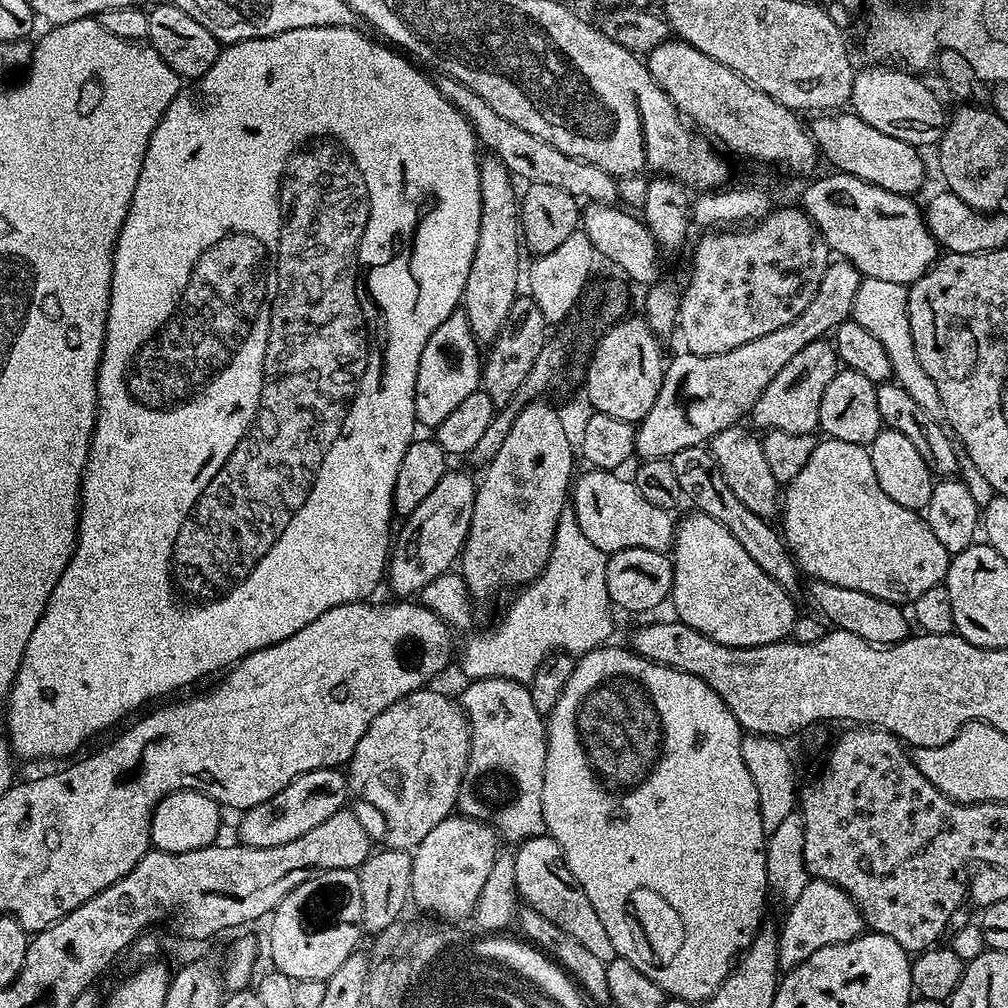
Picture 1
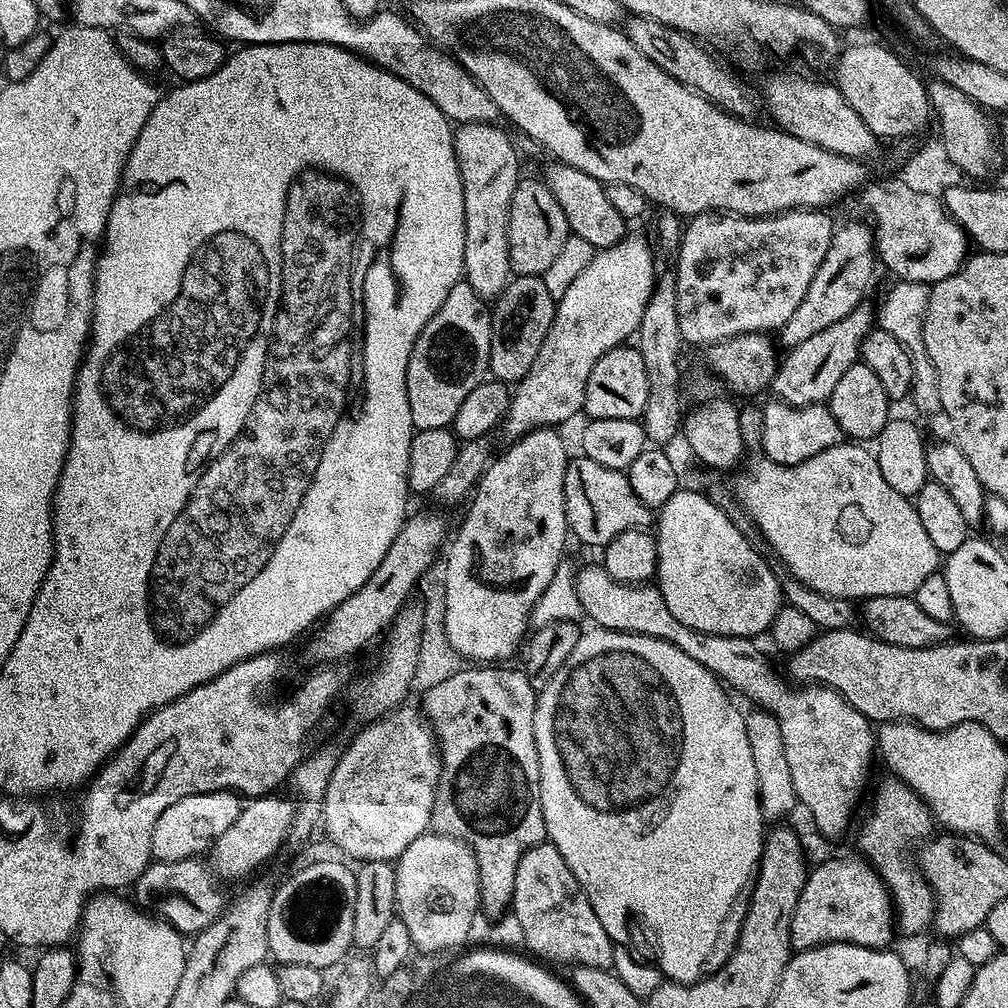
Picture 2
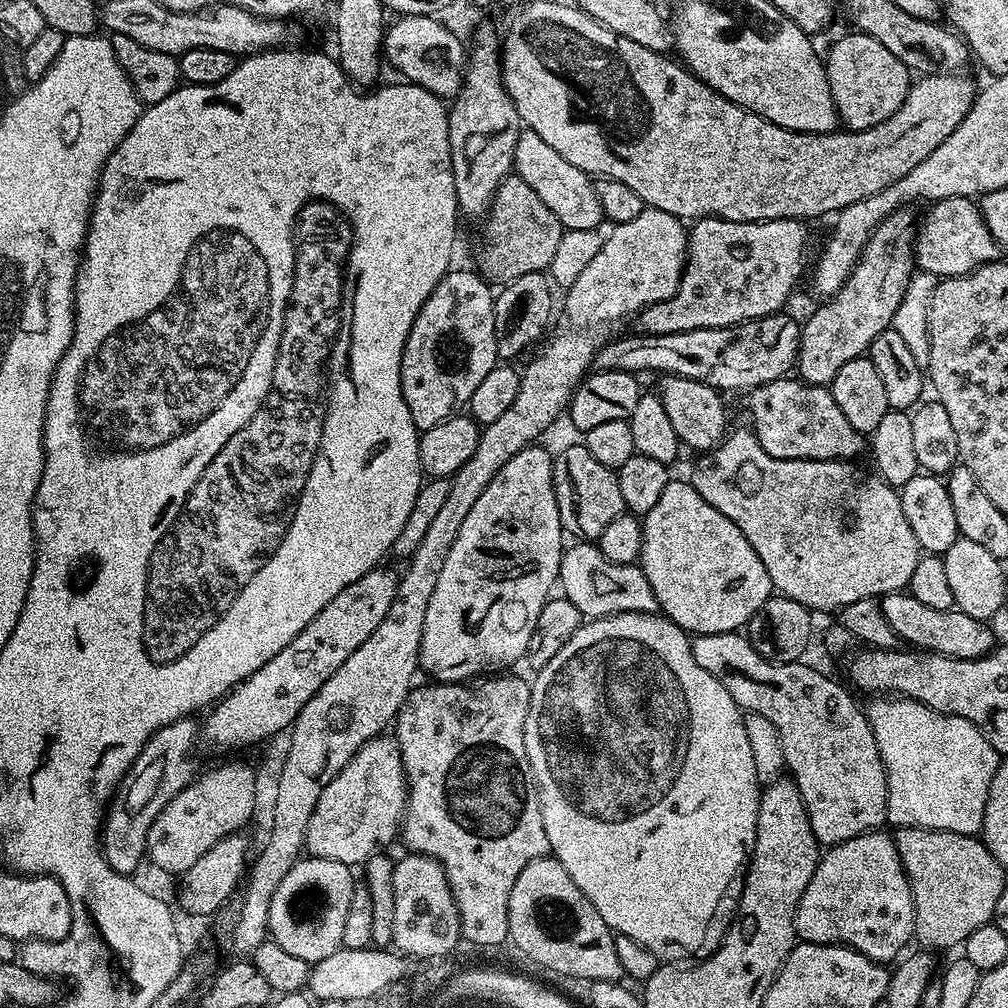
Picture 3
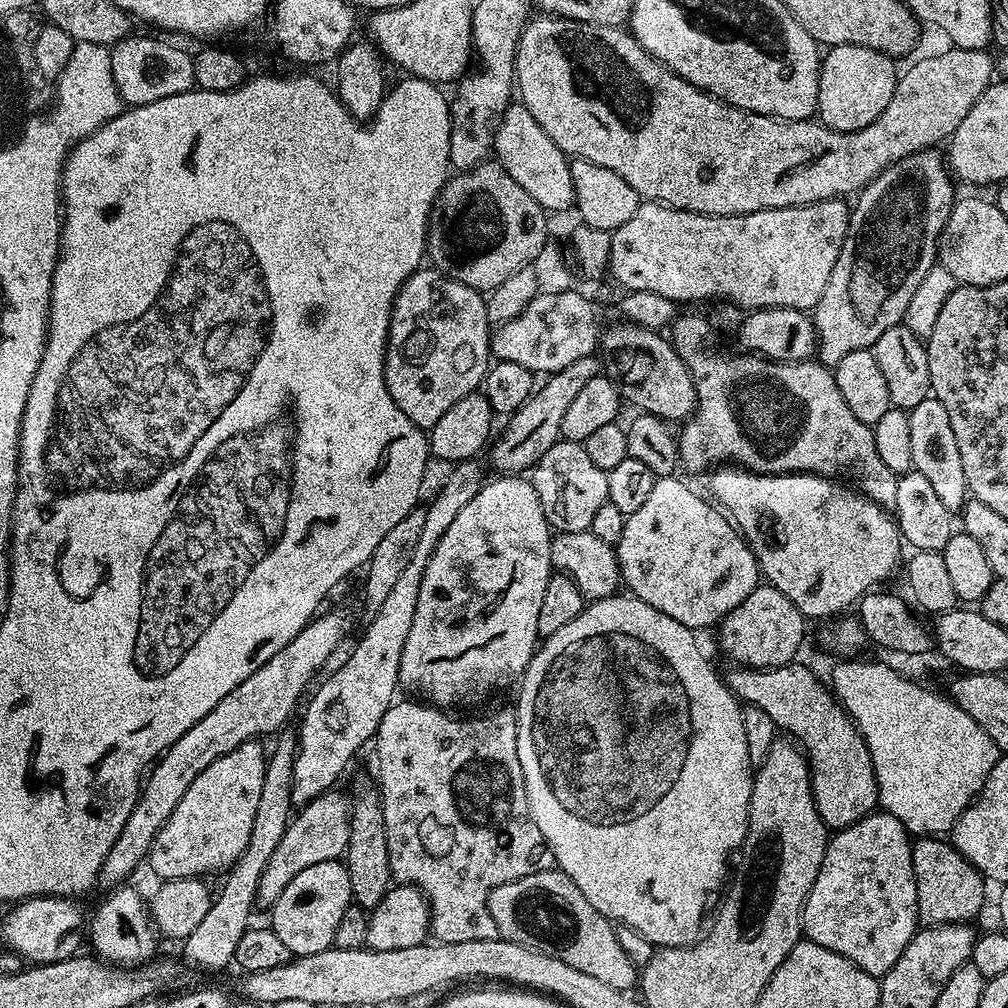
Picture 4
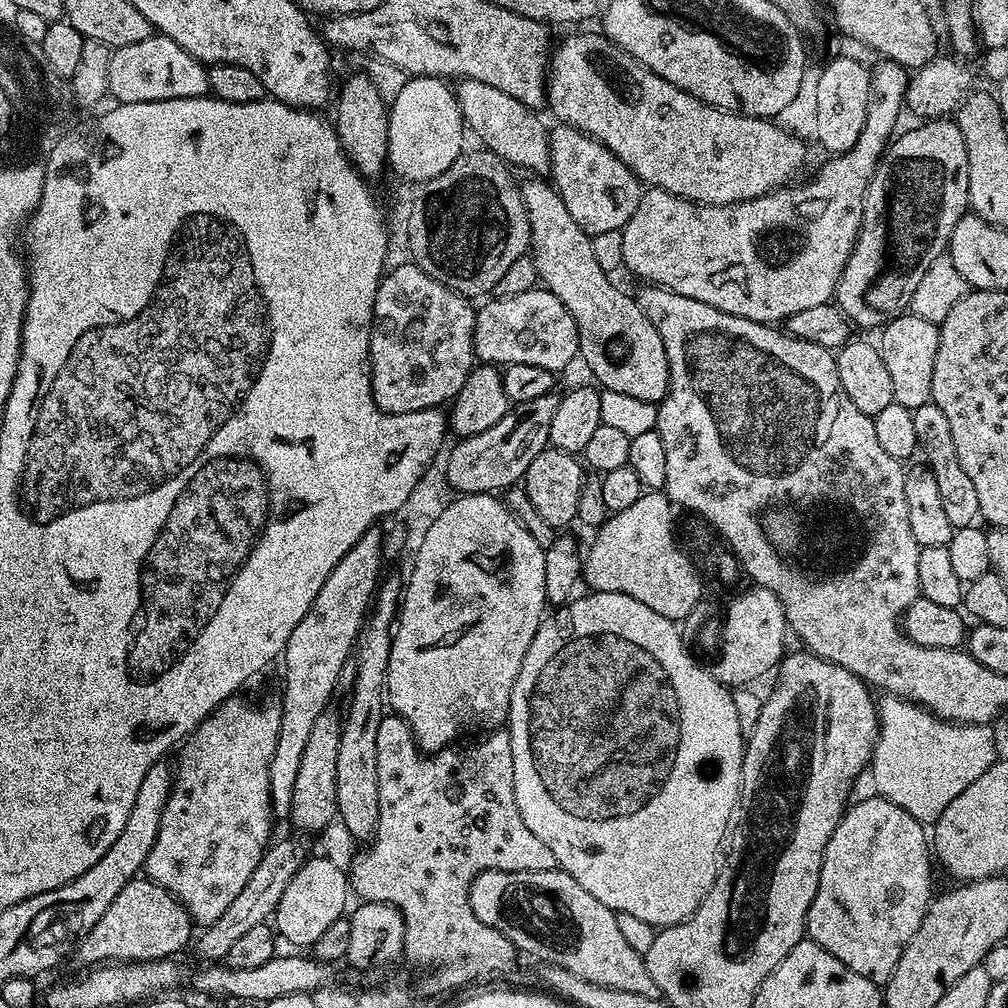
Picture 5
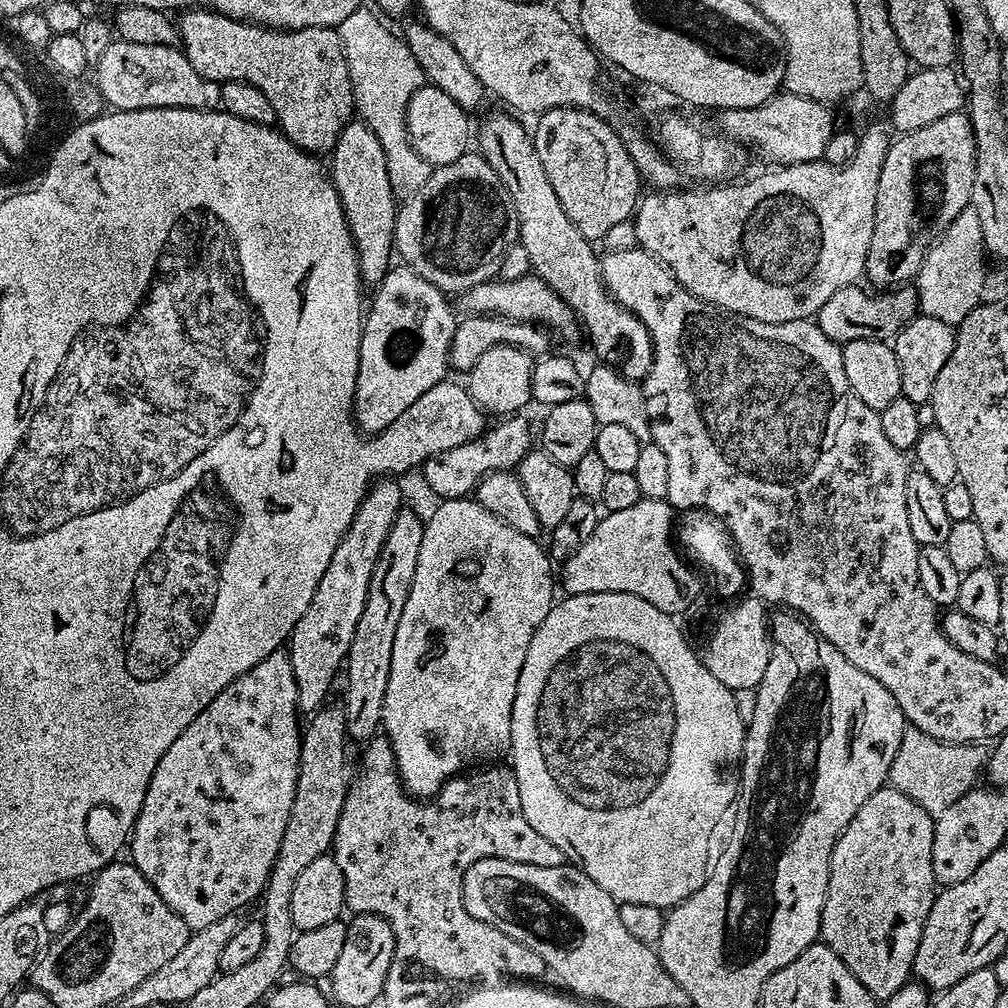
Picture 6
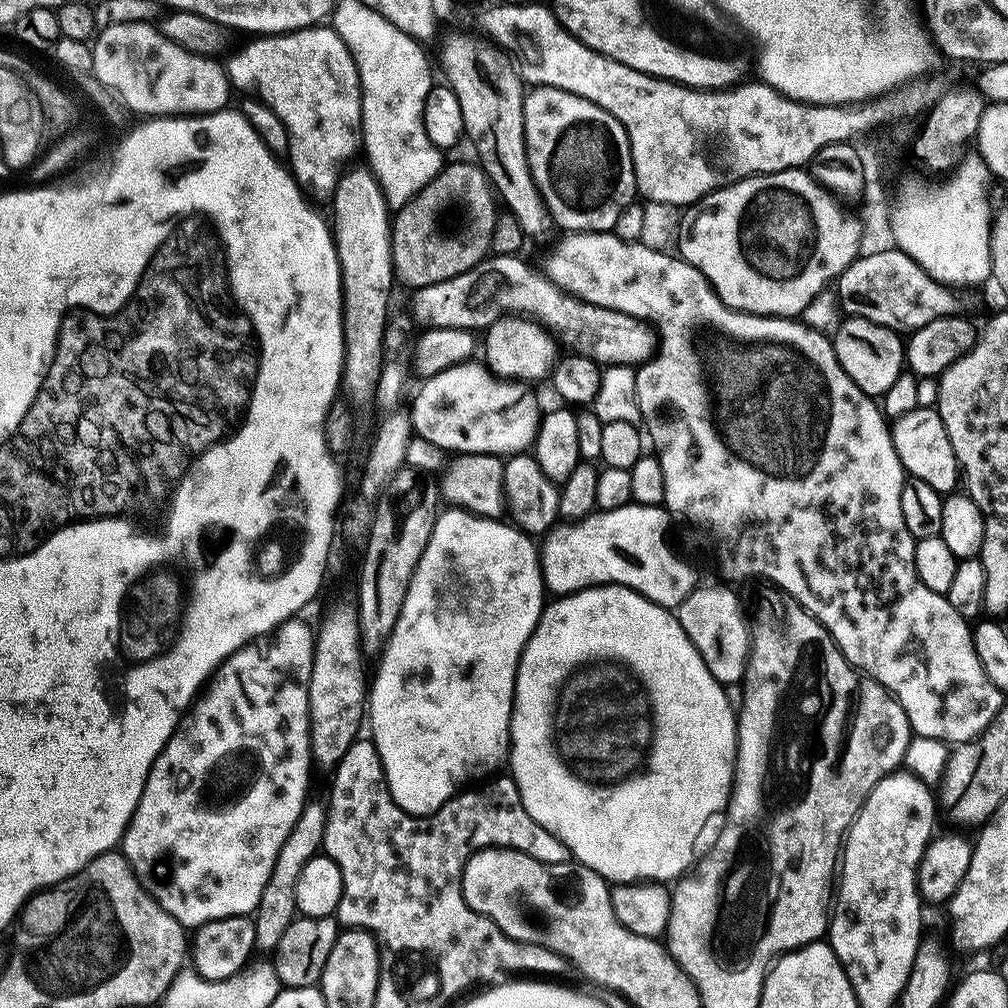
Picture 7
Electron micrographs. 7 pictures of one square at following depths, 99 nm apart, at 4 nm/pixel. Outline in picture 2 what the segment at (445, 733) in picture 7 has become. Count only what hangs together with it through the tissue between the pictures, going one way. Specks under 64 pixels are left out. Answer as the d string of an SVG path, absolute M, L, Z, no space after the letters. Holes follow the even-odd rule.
M555 427L536 428L532 432L527 432L519 440L509 443L509 448L504 453L497 455L487 471L484 472L483 478L477 484L477 488L469 501L469 506L464 520L454 537L451 539L446 550L445 561L447 564L448 575L446 577L446 612L445 612L445 632L446 638L449 639L450 646L457 652L460 657L468 662L504 662L507 656L517 655L522 641L530 628L530 617L532 607L538 602L538 598L550 586L550 578L558 570L558 566L565 559L564 543L570 540L568 530L568 519L566 518L566 506L564 505L564 479L566 478L566 466L569 458L566 451L562 450L562 443Z

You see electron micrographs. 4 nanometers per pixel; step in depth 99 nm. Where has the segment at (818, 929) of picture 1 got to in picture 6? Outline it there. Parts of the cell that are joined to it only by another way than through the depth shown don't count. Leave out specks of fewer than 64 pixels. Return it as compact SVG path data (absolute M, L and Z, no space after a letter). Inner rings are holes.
M885 786L866 798L858 814L854 814L852 821L845 826L832 851L819 939L880 1002L889 1000L902 985L909 983L912 976L912 963L934 899L932 843L935 829L933 813L904 792Z

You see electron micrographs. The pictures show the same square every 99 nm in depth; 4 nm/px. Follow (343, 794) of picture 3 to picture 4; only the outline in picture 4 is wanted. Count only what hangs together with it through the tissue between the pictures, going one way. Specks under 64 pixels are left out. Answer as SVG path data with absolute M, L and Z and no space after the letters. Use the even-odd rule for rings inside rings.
M337 790L324 792L310 803L303 805L288 822L286 834L282 834L282 842L278 842L274 854L270 854L270 862L266 862L266 870L258 882L256 899L264 910L271 909L278 902L282 890L290 886L294 874L302 874L306 866L318 866L318 862L340 860L348 851L350 838L350 800Z

